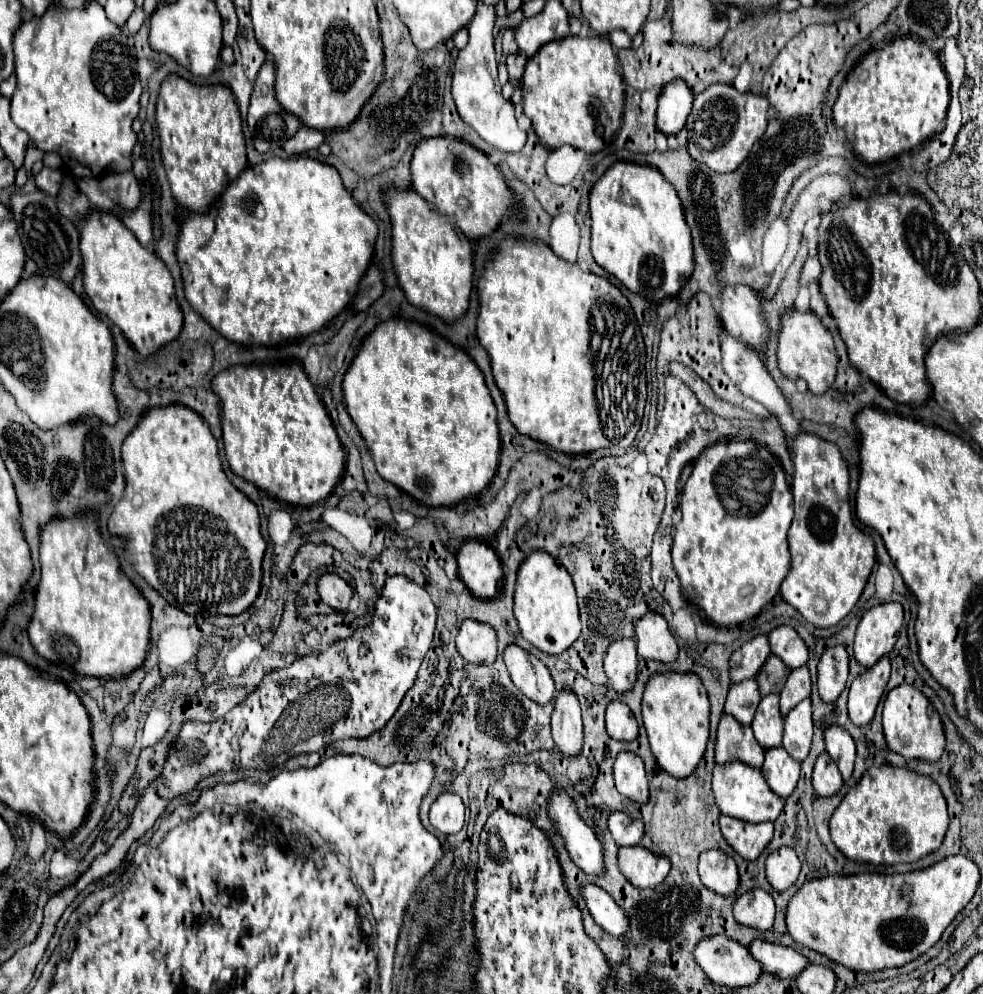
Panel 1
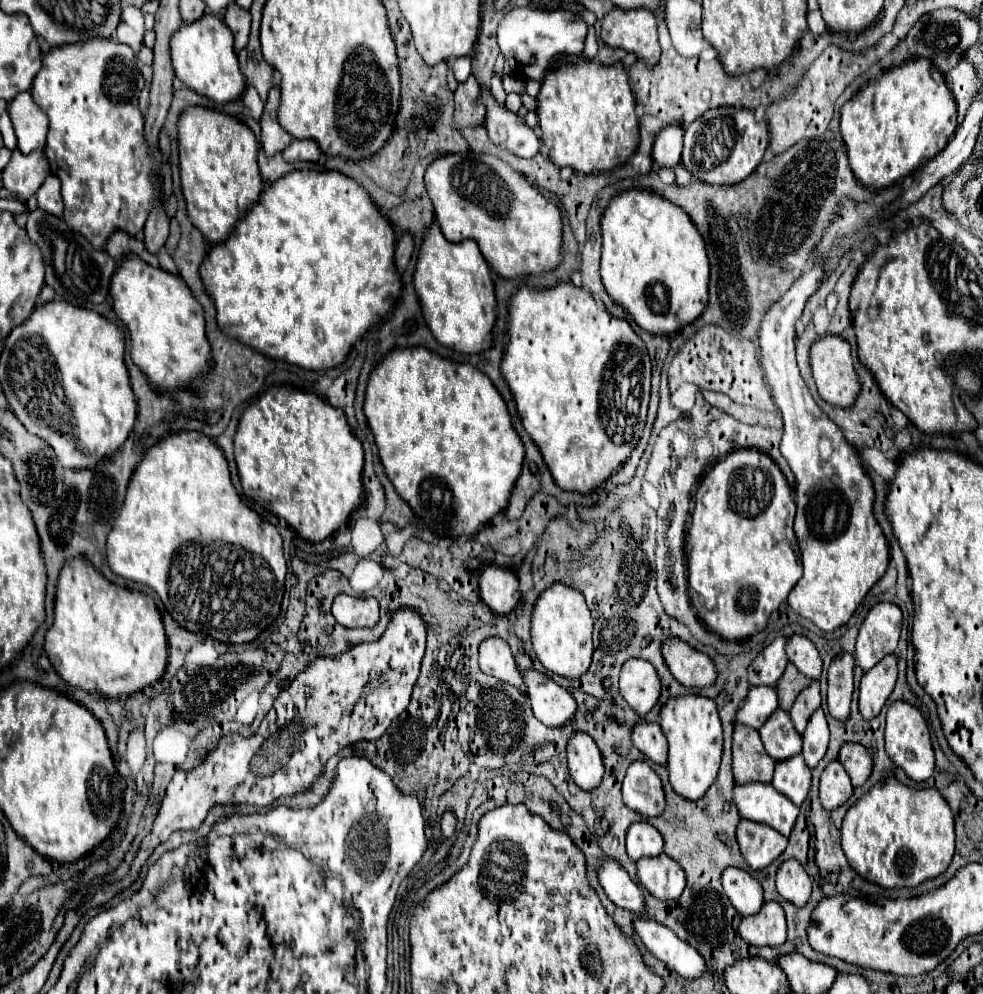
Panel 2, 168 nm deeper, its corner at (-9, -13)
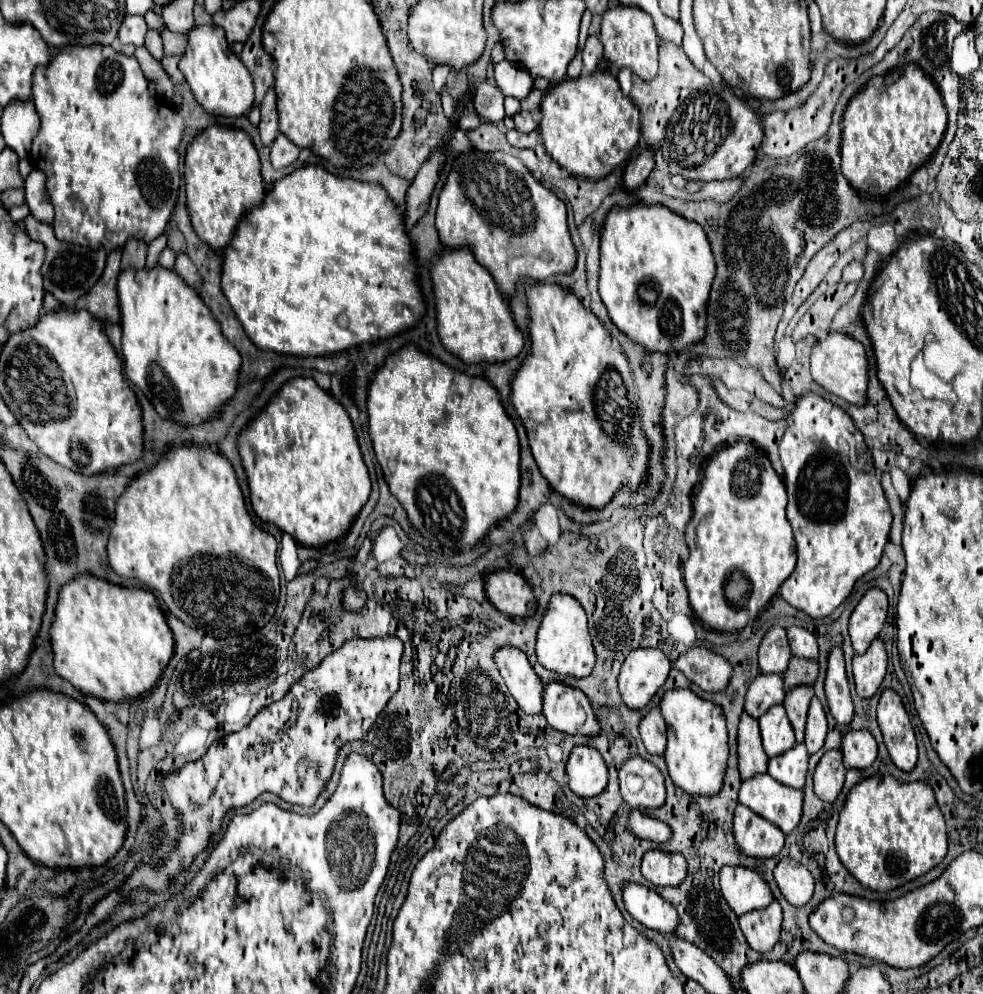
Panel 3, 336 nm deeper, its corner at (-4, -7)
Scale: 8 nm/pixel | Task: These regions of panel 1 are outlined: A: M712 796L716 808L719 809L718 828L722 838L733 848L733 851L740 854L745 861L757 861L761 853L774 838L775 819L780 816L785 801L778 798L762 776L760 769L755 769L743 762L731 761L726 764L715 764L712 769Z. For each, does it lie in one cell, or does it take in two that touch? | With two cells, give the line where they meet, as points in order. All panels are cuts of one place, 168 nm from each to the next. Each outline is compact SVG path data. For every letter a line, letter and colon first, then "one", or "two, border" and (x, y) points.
A: two, border (720, 815), (731, 815), (753, 823), (769, 821), (773, 823)

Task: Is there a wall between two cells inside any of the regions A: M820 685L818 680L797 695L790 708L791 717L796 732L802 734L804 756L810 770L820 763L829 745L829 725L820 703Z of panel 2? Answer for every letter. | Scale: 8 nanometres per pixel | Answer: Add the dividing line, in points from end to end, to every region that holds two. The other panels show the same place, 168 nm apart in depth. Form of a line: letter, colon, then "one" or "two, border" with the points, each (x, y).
A: two, border (819, 708), (807, 720), (803, 734)

